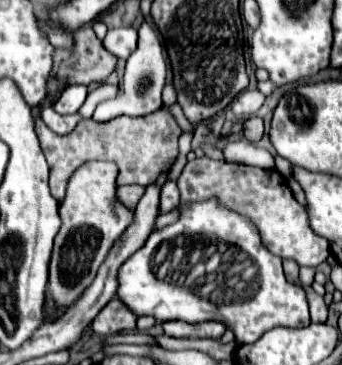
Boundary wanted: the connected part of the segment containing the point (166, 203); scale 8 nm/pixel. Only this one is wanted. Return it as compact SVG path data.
M166 181L160 191L160 213L168 213L178 205L178 187L174 181Z

